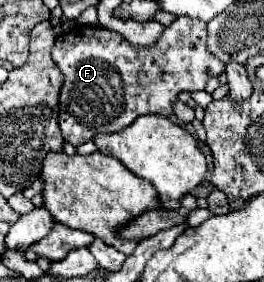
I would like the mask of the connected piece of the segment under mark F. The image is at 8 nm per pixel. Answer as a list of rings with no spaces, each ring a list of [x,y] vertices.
[[[178,16],[170,26],[166,26],[162,38],[150,50],[136,50],[120,34],[110,32],[102,26],[76,24],[70,32],[60,34],[54,42],[52,58],[60,68],[60,72],[64,74],[64,86],[60,90],[58,102],[60,130],[64,140],[70,142],[72,146],[80,146],[98,134],[122,130],[142,114],[170,116],[178,92],[204,90],[210,76],[218,76],[224,72],[224,62],[218,62],[218,58],[214,58],[214,54],[206,50],[206,38],[208,38],[206,24],[202,20],[188,16]]]

